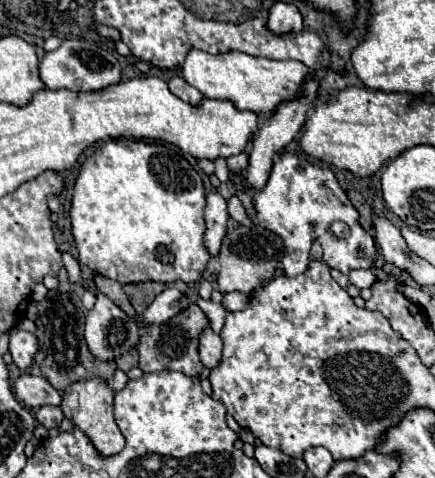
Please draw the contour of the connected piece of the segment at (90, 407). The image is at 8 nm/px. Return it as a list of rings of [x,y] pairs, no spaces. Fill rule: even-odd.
[[[98,378],[94,380],[86,380],[86,382],[74,382],[64,398],[62,398],[62,412],[64,418],[72,420],[74,426],[78,426],[94,444],[94,448],[102,454],[102,456],[114,456],[118,452],[124,450],[124,436],[118,430],[116,422],[114,422],[114,410],[112,410],[112,400],[114,400],[114,392]]]

